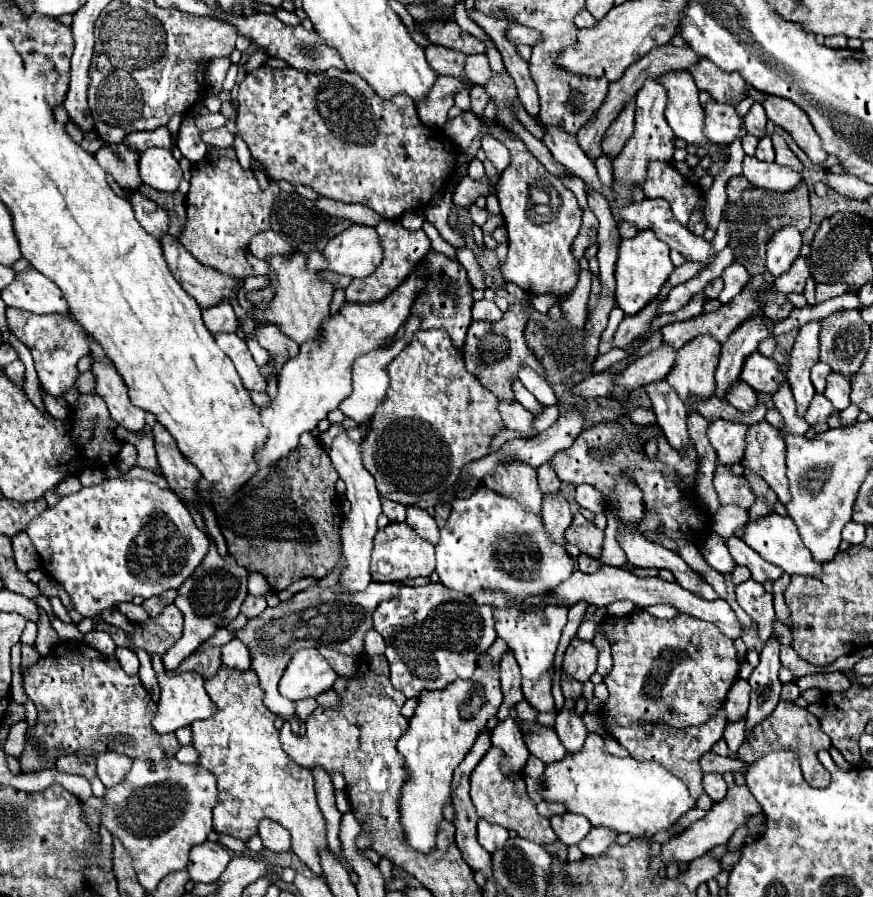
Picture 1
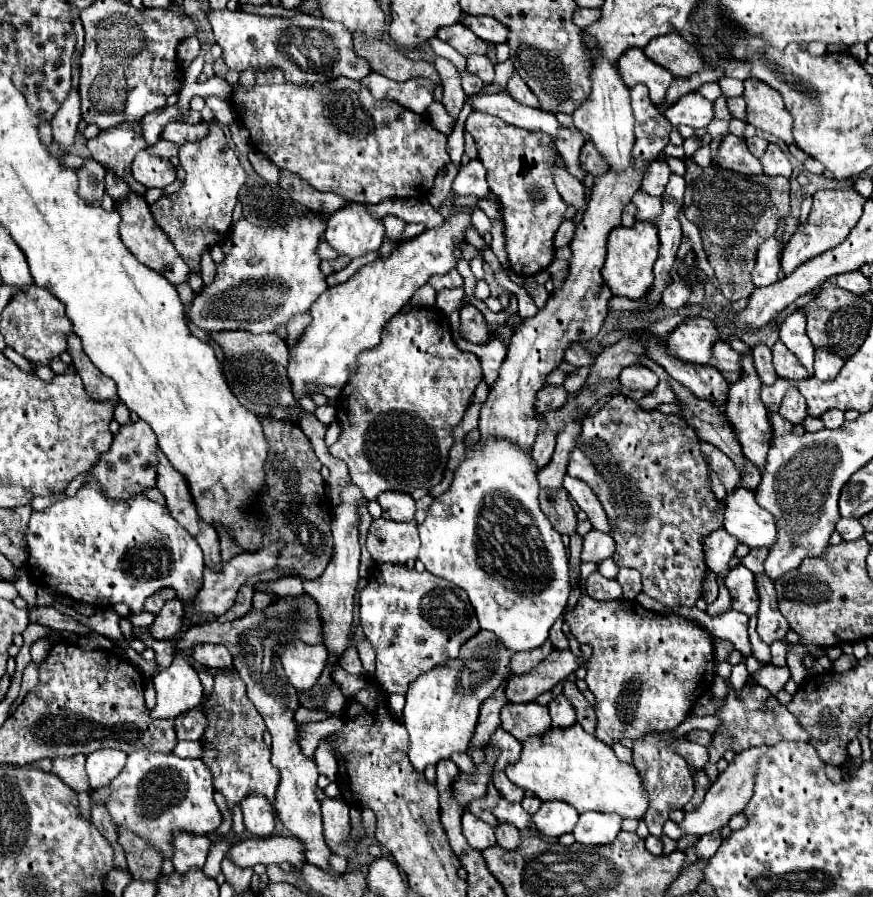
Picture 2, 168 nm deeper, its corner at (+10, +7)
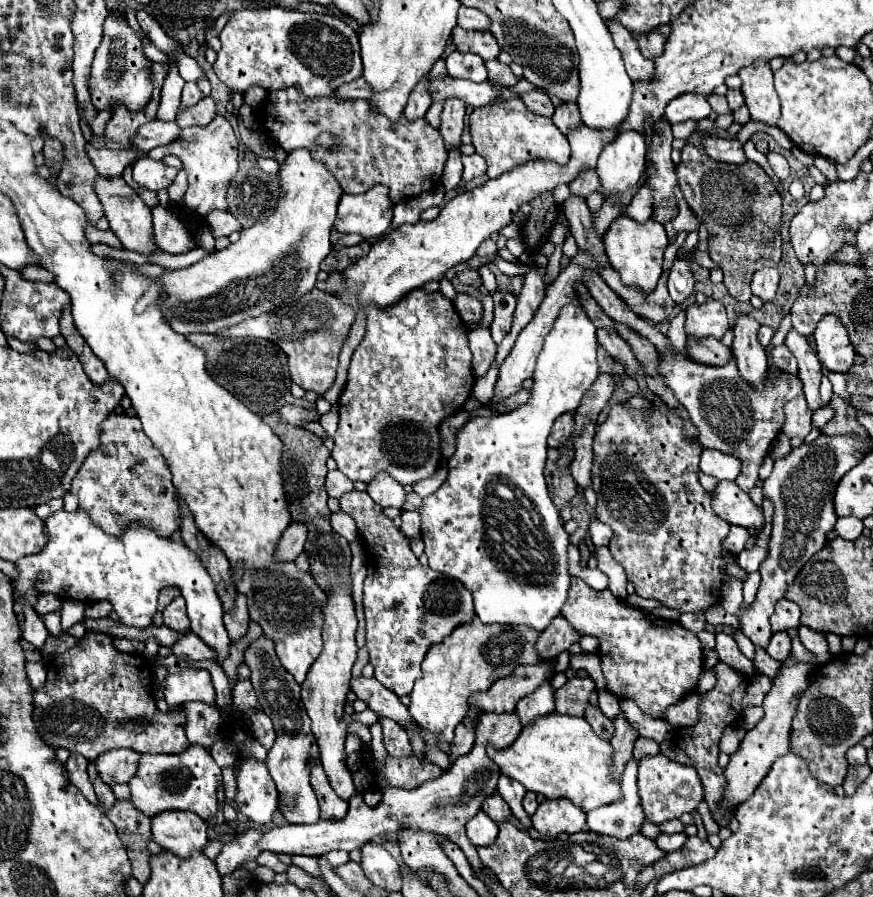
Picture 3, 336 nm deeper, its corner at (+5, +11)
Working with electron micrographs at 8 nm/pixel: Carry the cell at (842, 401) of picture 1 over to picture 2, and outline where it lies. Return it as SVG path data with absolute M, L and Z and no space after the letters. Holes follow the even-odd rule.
M816 349L814 357L814 371L820 381L832 381L836 373L842 369L844 359L836 357L834 353L828 353L828 349Z

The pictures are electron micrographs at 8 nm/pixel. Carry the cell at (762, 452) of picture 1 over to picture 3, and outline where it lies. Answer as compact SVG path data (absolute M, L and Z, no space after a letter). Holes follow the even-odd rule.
M739 317L733 327L735 341L731 345L731 351L737 359L741 379L753 389L763 389L767 377L767 357L765 349L757 341L757 331L759 323L755 319Z

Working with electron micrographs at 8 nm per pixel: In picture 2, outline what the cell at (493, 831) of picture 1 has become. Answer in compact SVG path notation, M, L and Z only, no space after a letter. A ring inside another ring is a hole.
M468 809L462 815L462 833L464 833L464 837L466 837L466 841L468 841L468 845L472 849L484 851L486 847L496 845L494 827L484 823L484 821L480 821L478 817L474 817Z

